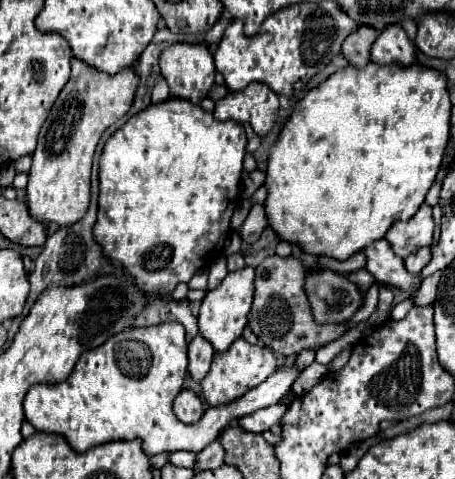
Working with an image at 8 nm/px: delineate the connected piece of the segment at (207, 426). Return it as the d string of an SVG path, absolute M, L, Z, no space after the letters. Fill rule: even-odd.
M167 322L151 328L127 328L99 348L83 352L65 382L31 386L23 404L25 418L41 432L67 436L75 452L125 438L141 438L143 450L149 456L175 450L199 452L217 440L233 420L277 404L299 376L293 366L277 370L255 390L249 390L227 406L207 410L199 422L187 426L173 414L173 400L183 388L185 374L187 342L183 326Z

